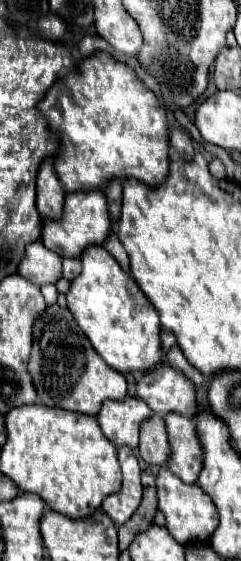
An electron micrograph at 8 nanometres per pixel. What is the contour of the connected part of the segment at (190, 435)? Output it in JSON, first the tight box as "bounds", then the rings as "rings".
{"bounds":[164,412,202,484],"rings":[[[176,412],[166,414],[164,420],[172,450],[166,466],[186,484],[196,482],[202,468],[202,448],[196,436],[194,420]]]}

